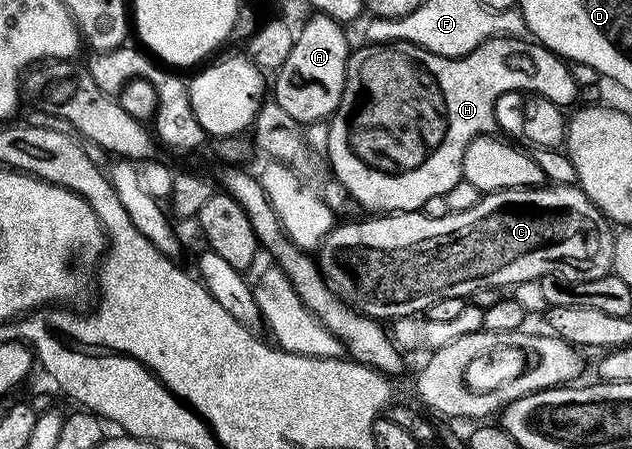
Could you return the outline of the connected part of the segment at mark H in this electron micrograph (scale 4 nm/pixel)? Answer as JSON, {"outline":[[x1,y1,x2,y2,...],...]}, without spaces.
{"outline":[[526,37,518,38,490,38,485,40,477,48,473,48,473,52,469,52,464,58,446,58,440,54,429,52,425,48,415,46,411,42,381,42,378,44,363,44,360,50,352,49,347,59,347,79,345,80,345,88,343,95,337,99,339,106,332,116,331,122,327,126,327,140,325,149,327,149,327,158,331,161,331,170,334,181,343,185,343,189,347,191,348,199,352,203,360,202,367,209,367,212,398,212,400,210,418,210,422,211,426,202,431,202,434,198,439,198,442,194,447,194,455,185,460,185,463,169,461,168,461,160,465,156,465,148,469,148,469,144,475,138,482,138,490,135,491,130,495,126,495,101,502,94,507,94,510,90,531,90,532,95,540,98,548,98,560,104,566,102,575,102,579,96,580,83,575,82,575,78,571,75,572,67,568,65,559,55,554,54,552,50,547,49,542,42,528,40]]}

